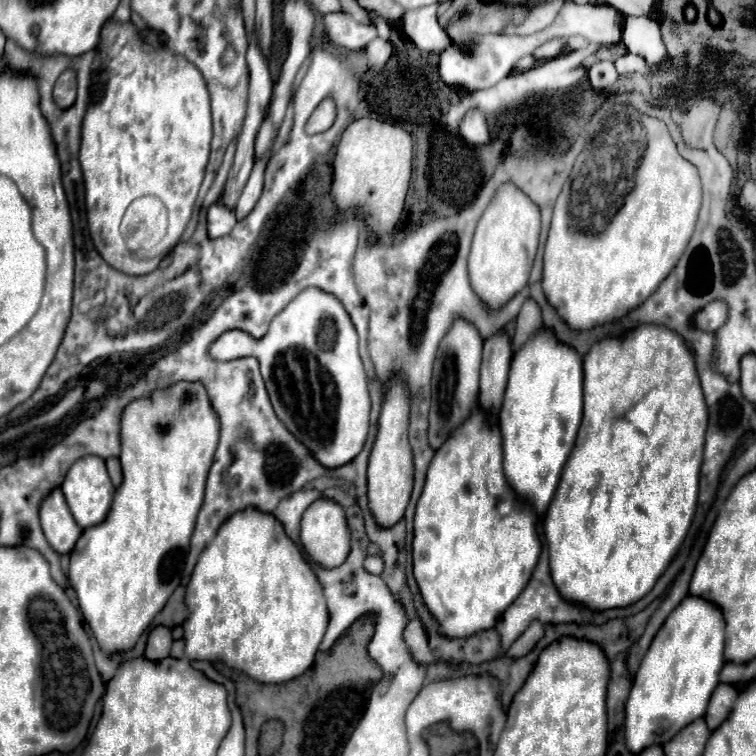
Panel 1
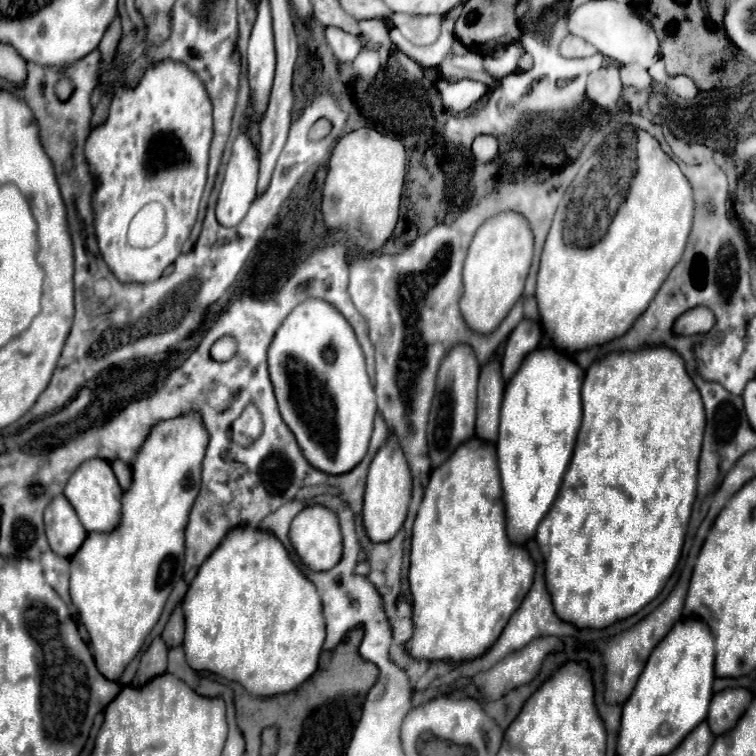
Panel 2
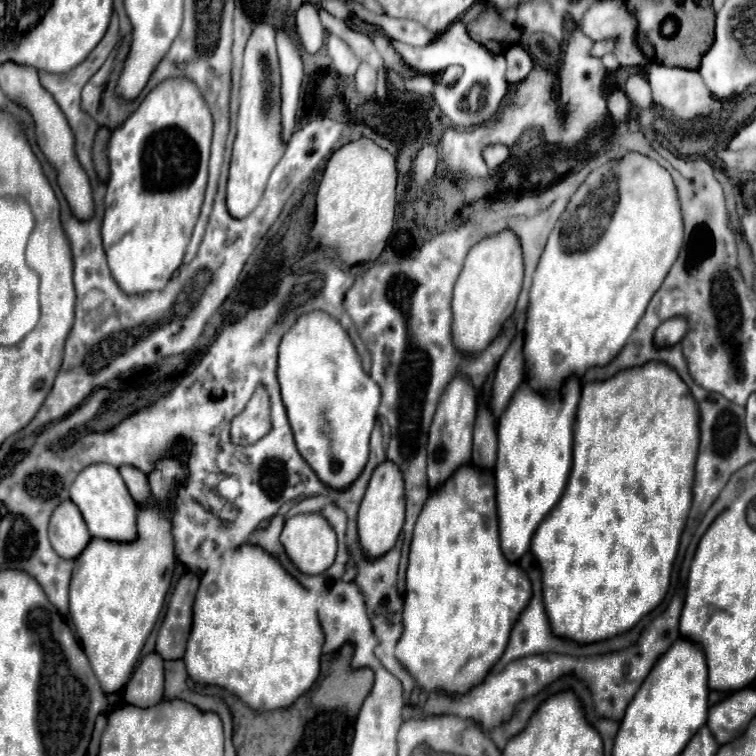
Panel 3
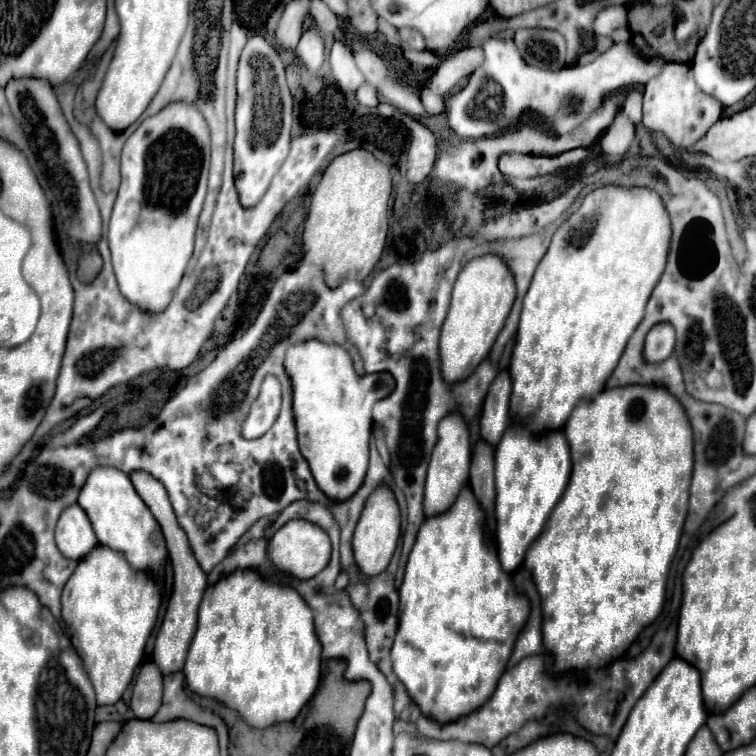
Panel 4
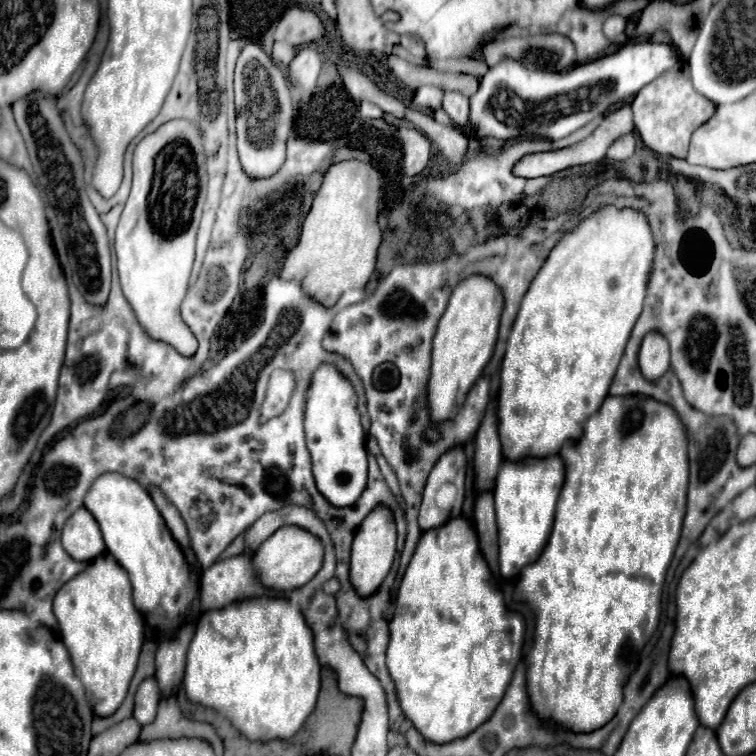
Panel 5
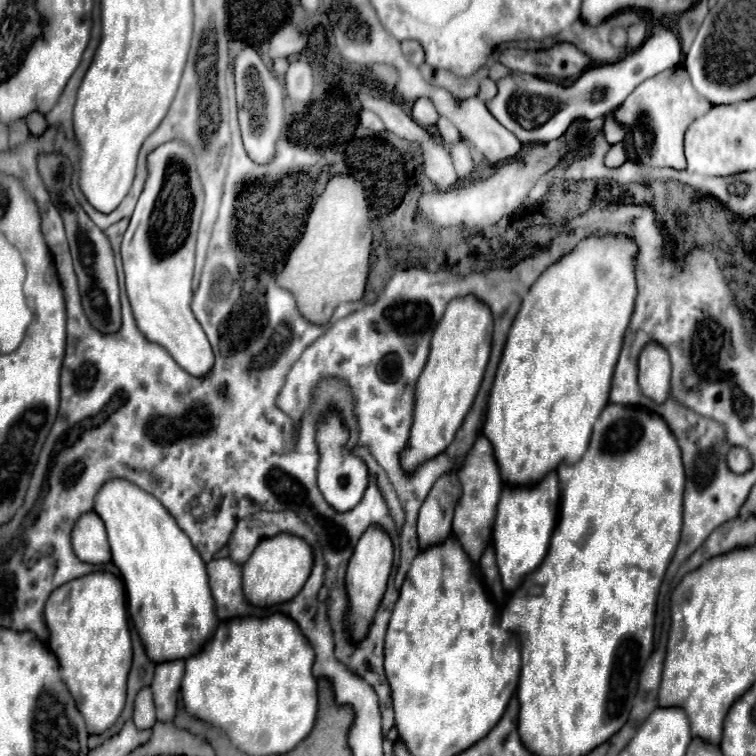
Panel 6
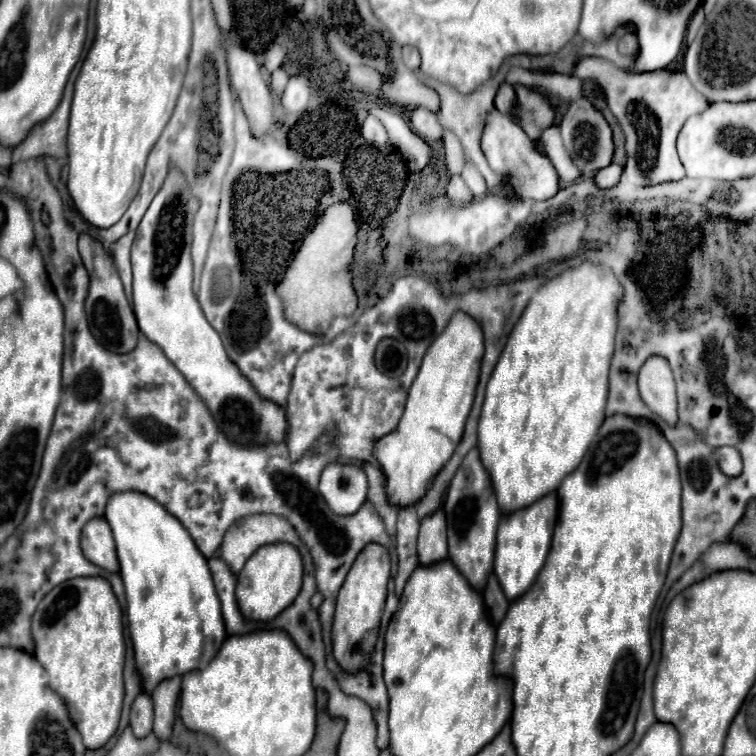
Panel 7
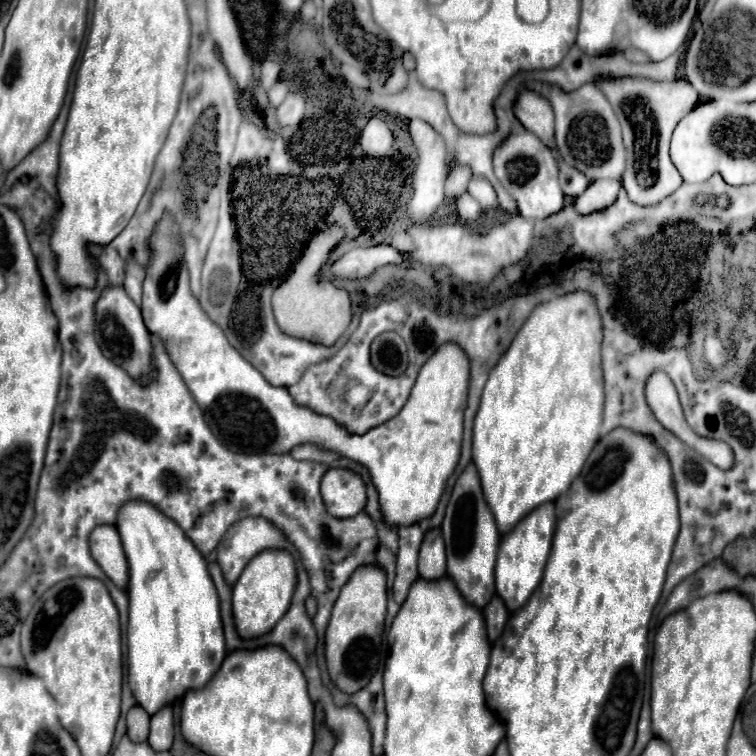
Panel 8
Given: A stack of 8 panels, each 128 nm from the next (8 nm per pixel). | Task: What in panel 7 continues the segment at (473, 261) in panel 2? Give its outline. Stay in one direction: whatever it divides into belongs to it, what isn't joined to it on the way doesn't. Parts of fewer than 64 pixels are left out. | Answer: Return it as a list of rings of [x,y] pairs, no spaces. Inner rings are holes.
[[[456,310],[422,360],[396,432],[376,442],[374,456],[382,462],[390,504],[400,508],[404,508],[404,504],[416,504],[424,496],[426,484],[450,460],[462,438],[464,424],[476,396],[482,358],[484,332],[480,324],[466,312]]]

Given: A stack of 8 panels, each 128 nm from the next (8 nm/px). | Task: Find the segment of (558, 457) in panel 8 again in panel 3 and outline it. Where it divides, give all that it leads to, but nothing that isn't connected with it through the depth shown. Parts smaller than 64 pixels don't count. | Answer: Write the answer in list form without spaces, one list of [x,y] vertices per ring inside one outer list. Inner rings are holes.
[[[628,152],[620,160],[610,160],[604,166],[592,170],[586,176],[586,180],[578,186],[578,190],[572,194],[566,210],[554,224],[554,228],[548,236],[546,248],[540,256],[538,268],[534,272],[534,280],[532,280],[532,288],[530,288],[528,318],[526,318],[526,326],[524,326],[524,330],[528,332],[528,336],[526,336],[526,368],[524,370],[530,376],[532,384],[536,384],[536,388],[544,388],[544,392],[548,392],[548,396],[552,396],[552,400],[556,400],[556,388],[560,388],[560,384],[568,376],[582,376],[590,366],[608,364],[610,358],[616,352],[620,352],[620,348],[624,346],[624,340],[628,340],[628,336],[632,334],[632,330],[636,328],[640,318],[644,316],[650,298],[662,286],[666,274],[670,272],[672,264],[676,262],[676,258],[680,254],[682,240],[684,240],[684,220],[682,220],[682,210],[680,210],[680,196],[678,196],[678,190],[676,190],[676,184],[672,180],[670,172],[666,168],[662,168],[656,160],[642,156],[640,152]]]

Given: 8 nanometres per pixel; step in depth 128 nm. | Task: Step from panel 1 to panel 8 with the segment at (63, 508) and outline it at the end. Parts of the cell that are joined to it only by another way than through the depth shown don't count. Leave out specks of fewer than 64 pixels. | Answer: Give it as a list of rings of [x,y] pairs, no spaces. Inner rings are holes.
[[[102,524],[90,532],[90,554],[104,574],[122,590],[128,586],[128,564],[114,526]]]

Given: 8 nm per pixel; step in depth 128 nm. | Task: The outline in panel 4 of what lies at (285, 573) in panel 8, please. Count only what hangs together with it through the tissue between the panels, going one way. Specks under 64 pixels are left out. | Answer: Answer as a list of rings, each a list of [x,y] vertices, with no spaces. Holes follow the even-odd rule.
[[[290,520],[270,538],[272,562],[280,570],[284,570],[300,580],[308,580],[308,576],[316,576],[318,572],[322,572],[328,566],[330,554],[332,554],[332,544],[330,544],[328,534],[324,530],[320,530],[320,526],[316,526],[308,520]]]

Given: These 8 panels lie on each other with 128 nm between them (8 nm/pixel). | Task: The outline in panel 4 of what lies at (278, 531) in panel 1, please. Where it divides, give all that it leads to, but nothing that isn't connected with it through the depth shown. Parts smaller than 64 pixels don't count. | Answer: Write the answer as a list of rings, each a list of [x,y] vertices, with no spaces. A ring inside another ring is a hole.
[[[254,568],[236,570],[232,576],[206,588],[198,608],[196,636],[188,652],[190,658],[184,664],[188,688],[200,696],[222,700],[228,708],[240,712],[252,728],[294,720],[320,682],[322,644],[314,632],[314,612],[294,588],[264,580]]]

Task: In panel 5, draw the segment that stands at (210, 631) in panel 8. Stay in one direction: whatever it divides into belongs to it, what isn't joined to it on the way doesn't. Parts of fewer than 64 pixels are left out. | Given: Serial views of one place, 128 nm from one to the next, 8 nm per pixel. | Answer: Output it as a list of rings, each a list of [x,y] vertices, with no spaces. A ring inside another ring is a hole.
[[[118,472],[98,476],[84,496],[84,508],[98,522],[106,550],[128,572],[136,608],[144,612],[146,624],[156,630],[158,640],[164,632],[176,628],[176,624],[200,618],[202,610],[196,574],[190,574],[180,546],[172,540],[172,534],[158,514],[152,498],[136,480]]]

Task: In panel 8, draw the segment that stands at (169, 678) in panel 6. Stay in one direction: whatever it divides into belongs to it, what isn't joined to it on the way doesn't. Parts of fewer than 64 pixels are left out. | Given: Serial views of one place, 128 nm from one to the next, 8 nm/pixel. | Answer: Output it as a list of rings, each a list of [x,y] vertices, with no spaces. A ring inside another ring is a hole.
[[[168,704],[152,716],[148,744],[152,744],[152,748],[156,748],[158,752],[164,752],[170,750],[172,740],[174,740],[174,714],[172,706]]]

